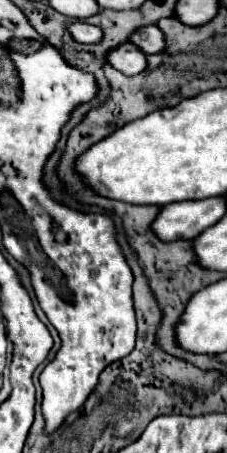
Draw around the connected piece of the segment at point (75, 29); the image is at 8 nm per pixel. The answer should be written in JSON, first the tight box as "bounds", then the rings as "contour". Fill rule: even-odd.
{"bounds":[67,21,103,43],"contour":[[[83,21],[69,23],[67,31],[71,33],[71,37],[77,43],[97,43],[97,41],[101,41],[101,35],[103,35],[95,25],[89,25],[89,23],[83,23]]]}

